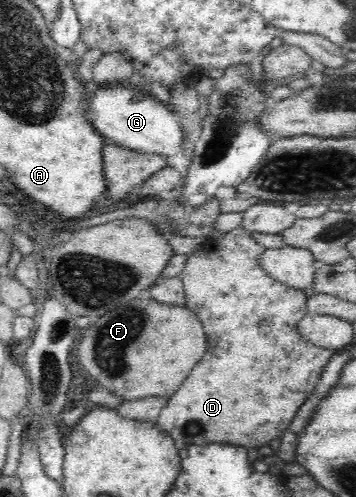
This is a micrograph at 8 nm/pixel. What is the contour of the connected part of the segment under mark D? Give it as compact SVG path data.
M241 225L218 239L206 235L200 250L189 257L182 270L185 305L203 324L207 351L188 380L168 399L157 419L156 424L170 433L178 450L183 445L208 443L236 444L257 450L268 446L272 439L280 439L300 407L312 397L310 392L317 389L327 371L326 365L337 352L307 341L300 334L299 324L309 313L308 295L274 278L260 264L260 257L266 251L268 247L258 243L252 231Z

